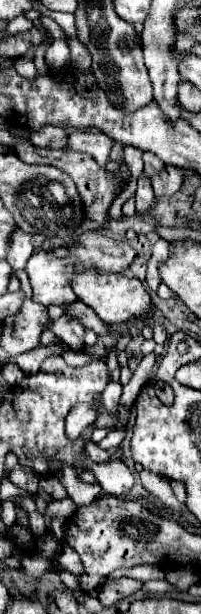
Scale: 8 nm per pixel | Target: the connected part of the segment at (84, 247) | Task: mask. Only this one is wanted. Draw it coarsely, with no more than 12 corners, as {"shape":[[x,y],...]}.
{"shape":[[99,232],[69,250],[35,250],[27,262],[33,300],[65,304],[73,270],[125,272],[135,250]]}

